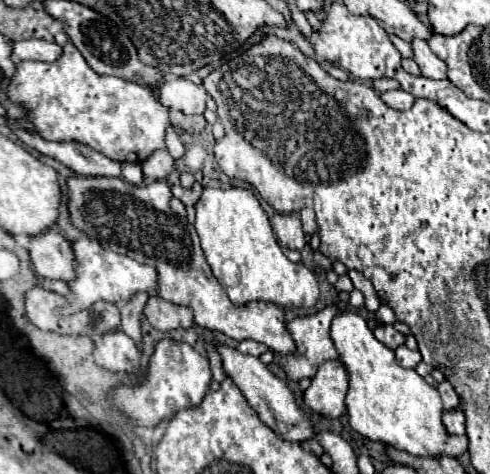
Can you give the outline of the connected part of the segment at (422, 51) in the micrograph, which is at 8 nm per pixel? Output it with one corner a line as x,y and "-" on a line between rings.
413,39
411,41
413,49
413,59
419,65
421,73
429,79
447,79
447,65
429,49
427,41
423,39

